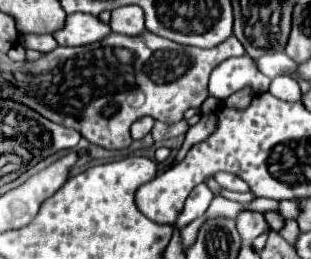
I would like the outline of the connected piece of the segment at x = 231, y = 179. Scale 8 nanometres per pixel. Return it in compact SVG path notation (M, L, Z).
M215 173L213 179L215 179L221 187L225 187L225 189L229 189L229 191L249 191L249 185L247 185L243 179L239 179L237 175L233 175L233 173Z

